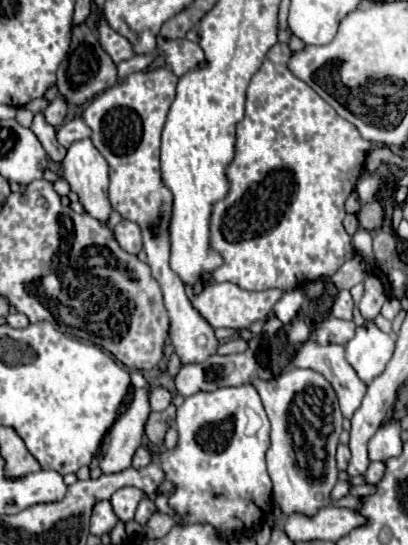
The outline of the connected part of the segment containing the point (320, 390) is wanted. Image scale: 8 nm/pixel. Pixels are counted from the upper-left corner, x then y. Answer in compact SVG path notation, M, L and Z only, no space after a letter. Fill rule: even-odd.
M290 368L276 376L272 382L252 378L252 386L256 386L264 410L268 414L268 420L272 424L270 432L270 450L266 454L268 458L268 474L274 482L272 496L276 500L276 506L282 510L284 516L290 514L304 514L312 516L316 510L330 506L332 498L330 492L334 484L338 482L338 468L336 468L336 448L338 448L338 438L342 432L342 414L338 408L338 398L336 392L332 390L330 382L314 370L302 370L302 368Z

